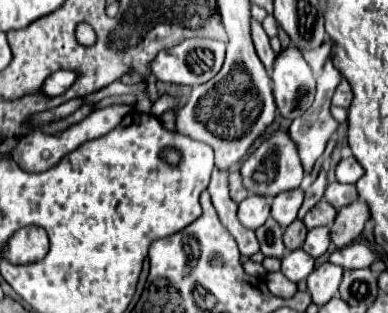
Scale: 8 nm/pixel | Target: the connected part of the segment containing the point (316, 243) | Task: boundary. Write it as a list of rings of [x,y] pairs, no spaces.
[[[317,227],[317,229],[311,229],[307,233],[307,239],[303,243],[303,249],[311,255],[311,257],[321,257],[331,245],[331,239],[329,239],[329,227]]]

